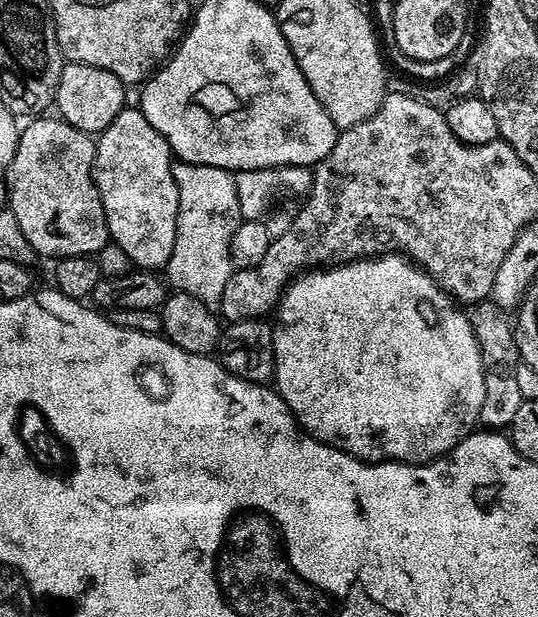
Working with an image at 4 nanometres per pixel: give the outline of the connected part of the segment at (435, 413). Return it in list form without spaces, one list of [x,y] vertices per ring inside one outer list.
[[[381,254],[305,271],[285,287],[279,305],[275,309],[275,316],[272,330],[272,349],[276,359],[274,387],[280,393],[280,397],[287,402],[288,409],[296,417],[297,424],[315,440],[341,448],[359,460],[369,462],[402,460],[405,464],[426,464],[448,453],[458,441],[464,439],[467,433],[477,427],[484,397],[484,379],[482,358],[478,350],[478,342],[474,338],[474,330],[461,305],[407,256]]]

